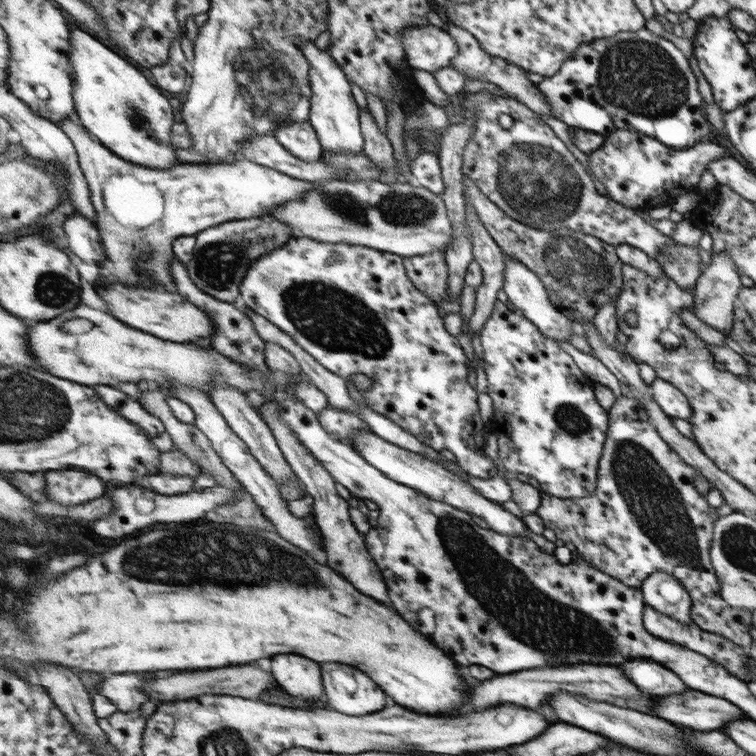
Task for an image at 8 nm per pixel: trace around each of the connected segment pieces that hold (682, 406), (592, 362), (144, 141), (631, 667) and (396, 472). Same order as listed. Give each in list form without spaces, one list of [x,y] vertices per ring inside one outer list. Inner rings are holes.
[[[656,377],[649,386],[653,399],[669,417],[688,420],[692,415],[692,406],[688,398],[674,384]]]
[[[558,341],[558,346],[572,356],[578,368],[584,373],[584,376],[592,379],[595,383],[611,388],[614,397],[617,399],[622,397],[620,381],[594,355],[582,353],[568,341]]]
[[[73,21],[73,46],[72,62],[75,66],[75,97],[77,119],[94,135],[100,143],[108,146],[115,154],[130,162],[148,166],[154,169],[174,168],[181,164],[178,159],[179,148],[173,144],[172,130],[178,123],[176,120],[176,108],[162,94],[162,88],[152,84],[149,72],[141,66],[134,66],[126,57],[120,56],[112,48],[108,48],[104,42],[94,38],[89,32],[78,28]]]
[[[632,660],[626,664],[618,666],[628,674],[628,680],[634,686],[640,686],[646,694],[654,696],[664,696],[664,694],[678,694],[686,690],[686,684],[668,668],[656,664],[656,662],[646,662],[646,660]]]
[[[358,431],[358,435],[354,435],[352,441],[353,449],[364,457],[364,460],[383,472],[390,481],[403,483],[405,486],[412,487],[413,490],[423,492],[429,498],[438,502],[446,502],[459,508],[467,513],[472,513],[480,517],[488,523],[490,529],[503,535],[516,535],[524,538],[526,531],[530,530],[521,518],[517,518],[507,512],[501,504],[486,500],[484,496],[480,496],[474,487],[470,486],[456,474],[452,474],[450,470],[446,470],[444,466],[436,464],[431,460],[425,459],[422,455],[404,450],[395,444],[392,444],[371,431]]]

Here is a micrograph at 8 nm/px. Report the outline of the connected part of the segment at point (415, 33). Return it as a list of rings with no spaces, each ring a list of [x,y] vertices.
[[[411,26],[403,33],[403,44],[410,66],[417,70],[424,70],[434,75],[438,70],[452,66],[452,58],[459,52],[459,44],[455,38],[445,30],[436,26]]]

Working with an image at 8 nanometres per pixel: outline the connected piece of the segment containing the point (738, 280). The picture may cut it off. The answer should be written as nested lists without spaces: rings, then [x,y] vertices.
[[[711,252],[710,257],[711,263],[703,267],[703,272],[698,277],[696,287],[693,288],[696,305],[694,305],[692,311],[704,324],[708,324],[722,334],[729,334],[734,319],[733,304],[746,281],[736,272],[734,260],[726,252]]]

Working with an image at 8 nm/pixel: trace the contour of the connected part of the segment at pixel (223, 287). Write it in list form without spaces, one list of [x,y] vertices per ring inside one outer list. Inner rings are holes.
[[[254,217],[232,220],[208,228],[197,234],[198,244],[194,259],[187,263],[192,280],[204,292],[212,294],[224,302],[241,302],[241,285],[250,270],[250,262],[270,254],[272,250],[284,246],[292,238],[292,228],[276,218]]]

